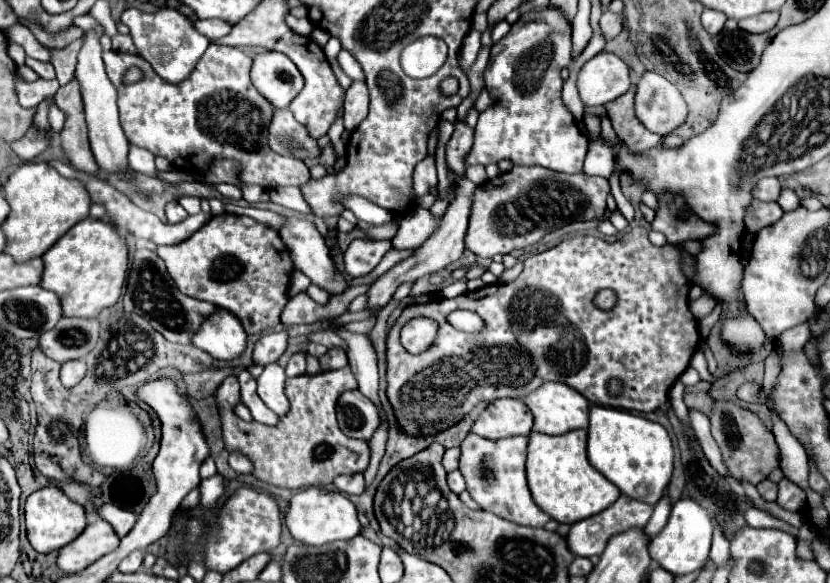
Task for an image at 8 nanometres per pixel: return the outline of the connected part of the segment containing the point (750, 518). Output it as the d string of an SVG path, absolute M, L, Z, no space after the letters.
M749 509L745 511L745 521L751 525L751 527L773 527L773 529L783 529L787 533L791 533L793 537L797 537L797 529L795 527L789 527L785 525L783 521L767 515L765 511L759 511L759 509Z

